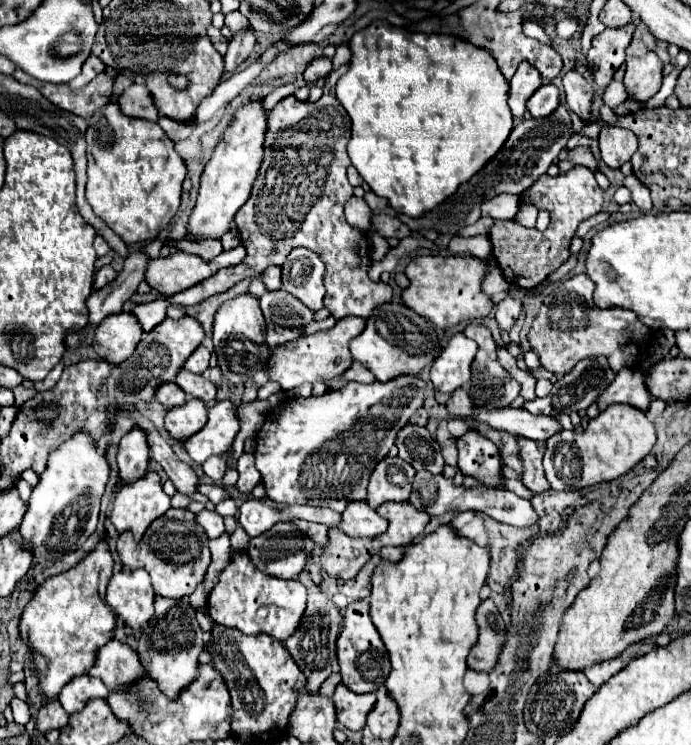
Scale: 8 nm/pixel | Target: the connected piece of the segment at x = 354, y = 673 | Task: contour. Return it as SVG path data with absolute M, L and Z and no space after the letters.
M355 600L345 608L343 616L343 628L337 638L337 660L339 660L339 672L341 672L341 682L357 692L373 692L381 684L385 684L385 678L389 676L389 654L381 642L381 636L377 634L377 628L373 626L369 618L369 600Z

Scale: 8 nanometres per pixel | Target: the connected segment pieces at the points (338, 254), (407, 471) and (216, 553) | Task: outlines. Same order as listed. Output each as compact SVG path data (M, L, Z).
M347 66L333 70L327 76L321 100L299 102L295 96L287 96L269 112L261 170L255 178L249 200L241 206L235 218L235 224L241 232L241 244L247 250L243 262L237 266L221 268L199 286L191 286L189 290L167 300L129 306L129 312L137 318L143 332L149 332L165 318L167 306L199 304L213 294L229 290L245 278L259 276L271 264L283 266L285 256L297 246L305 246L317 252L325 262L325 308L337 320L345 316L367 318L375 306L391 300L391 286L385 282L373 282L367 276L367 268L371 264L367 236L349 226L343 218L345 202L353 196L353 186L347 180L347 168L351 164L347 154L351 120L335 98L335 86L345 68Z
M385 456L381 462L377 462L367 488L367 504L371 508L377 508L383 502L405 502L411 492L415 470L409 466L409 462L401 460L399 456L391 458Z
M223 532L219 538L209 540L209 550L211 550L211 564L207 568L207 576L205 576L205 582L203 582L207 592L217 584L217 576L221 574L221 570L229 562L229 552L231 552L229 534Z

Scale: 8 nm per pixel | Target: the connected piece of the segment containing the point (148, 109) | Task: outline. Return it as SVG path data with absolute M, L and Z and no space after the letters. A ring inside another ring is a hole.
M131 84L129 88L125 88L117 98L117 104L121 106L123 114L129 114L133 118L145 118L149 122L157 122L159 118L149 90L141 84Z

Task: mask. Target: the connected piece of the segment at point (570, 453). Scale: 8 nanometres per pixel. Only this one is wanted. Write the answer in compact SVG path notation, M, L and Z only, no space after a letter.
M613 404L597 418L589 420L583 432L561 430L553 440L547 440L543 458L545 476L553 490L577 490L601 484L621 474L627 474L641 458L645 458L655 444L655 428L643 410L625 404Z

